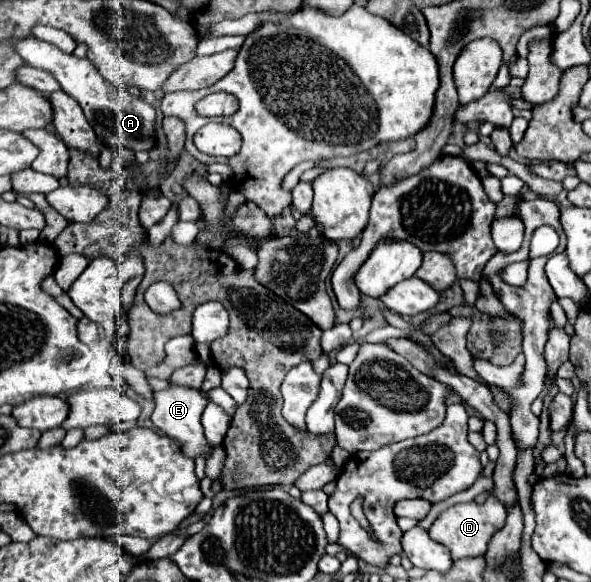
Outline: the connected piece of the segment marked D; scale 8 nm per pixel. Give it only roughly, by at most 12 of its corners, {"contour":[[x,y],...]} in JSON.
{"contour":[[458,503],[430,527],[456,559],[478,557],[506,523],[506,509]]}

